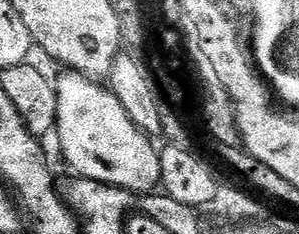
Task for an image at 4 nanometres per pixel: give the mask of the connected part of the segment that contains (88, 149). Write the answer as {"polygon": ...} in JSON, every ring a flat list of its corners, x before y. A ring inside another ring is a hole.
{"polygon":[[66,70,65,75,56,76,57,126,55,136,61,146,61,155,69,162,69,167,80,178,94,179,112,187,122,187,134,193,153,193,161,187,161,156,158,148,153,148,154,140,143,134,127,117,123,105,114,97,108,86,79,74]]}

